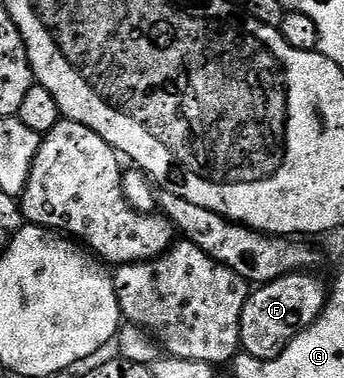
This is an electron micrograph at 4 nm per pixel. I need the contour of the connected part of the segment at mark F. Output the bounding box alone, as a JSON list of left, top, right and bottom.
[240,272,328,362]

